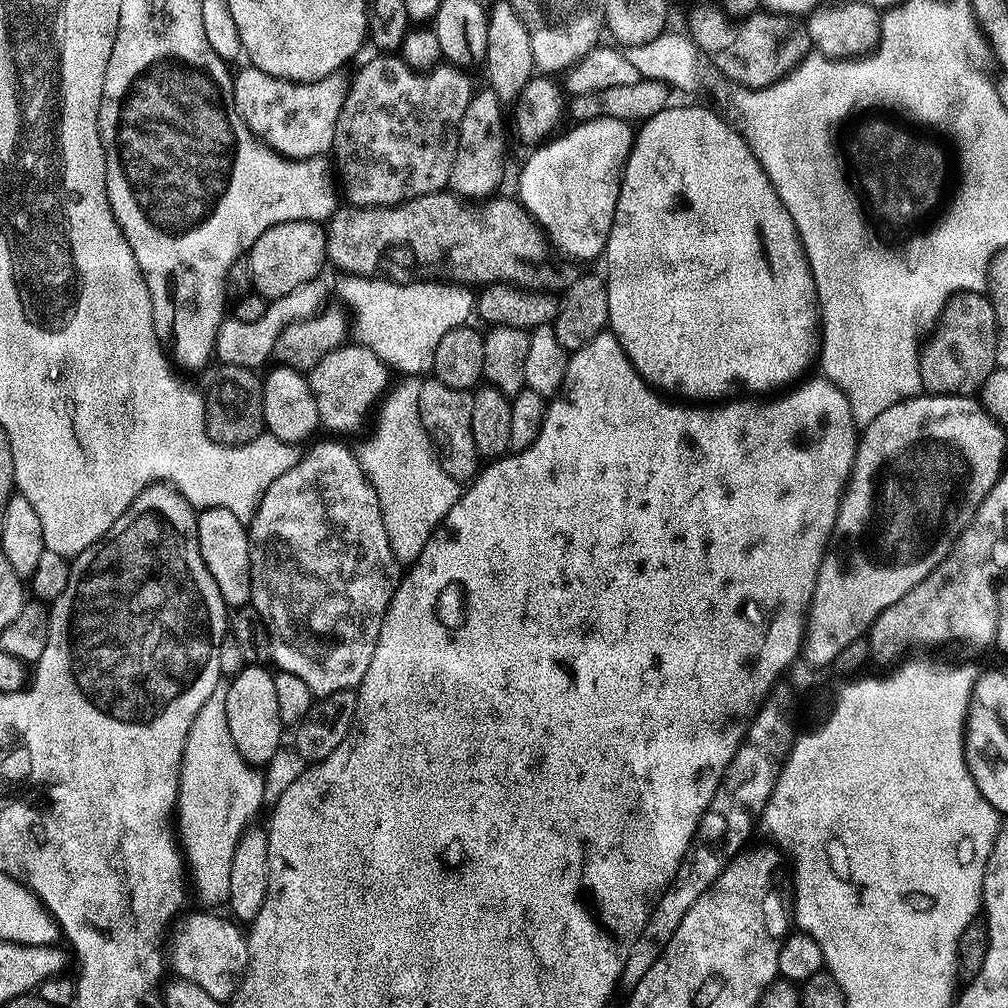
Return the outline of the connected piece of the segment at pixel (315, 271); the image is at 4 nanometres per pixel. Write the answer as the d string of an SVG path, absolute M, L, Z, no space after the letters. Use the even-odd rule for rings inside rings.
M311 220L282 222L266 230L266 234L262 234L262 238L258 238L246 252L246 266L253 271L255 295L271 302L319 277L323 268L326 268L328 255L325 235L325 229Z

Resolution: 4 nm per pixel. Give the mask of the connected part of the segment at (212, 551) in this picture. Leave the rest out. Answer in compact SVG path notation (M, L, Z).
M205 508L196 517L196 533L202 562L206 562L206 570L210 570L214 582L218 582L224 603L232 610L245 607L252 599L250 546L245 521L225 508Z

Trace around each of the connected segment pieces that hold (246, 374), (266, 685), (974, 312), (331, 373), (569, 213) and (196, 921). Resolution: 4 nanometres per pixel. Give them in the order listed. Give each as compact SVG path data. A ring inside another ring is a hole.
M225 367L224 373L206 388L204 409L206 430L214 442L227 448L237 448L260 439L264 426L264 381L250 368Z
M246 666L238 675L227 681L226 687L226 726L230 726L230 738L234 738L234 746L238 746L238 754L248 764L265 766L276 756L280 748L280 739L286 732L286 725L278 718L278 697L274 691L274 675L264 666Z
M976 298L973 304L960 304L955 308L955 306L949 307L945 311L942 319L939 321L938 327L935 332L931 335L930 341L932 342L923 349L922 355L920 357L920 383L922 385L923 391L925 393L934 396L971 396L975 397L979 393L980 388L986 382L986 378L990 378L990 374L996 371L998 365L996 363L996 315L992 309L991 303L987 299L980 300L984 298Z
M350 342L336 348L306 376L310 390L314 394L314 402L318 406L321 425L325 429L328 427L332 431L329 433L332 434L358 431L389 391L388 375L390 369L384 360L378 358L374 350L364 347L363 344Z
M599 116L596 120L569 129L565 136L557 135L539 145L533 151L536 153L525 162L524 169L520 172L518 200L536 222L547 243L549 240L562 255L569 256L572 260L592 260L595 256L603 257L604 248L608 245L614 210L618 206L620 181L624 179L624 164L632 149L634 128L618 118Z
M206 910L186 919L173 931L170 964L179 979L190 980L221 1004L235 996L248 969L249 948L247 935L231 919L224 920ZM173 946L173 950L172 950Z

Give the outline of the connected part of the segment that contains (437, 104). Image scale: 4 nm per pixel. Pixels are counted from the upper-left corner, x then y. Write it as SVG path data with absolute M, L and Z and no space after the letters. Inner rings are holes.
M396 54L374 56L369 64L361 66L356 81L351 81L334 130L331 155L343 199L345 196L349 205L370 208L404 204L419 196L445 191L458 152L459 126L474 93L471 78L463 67L448 62L431 70L417 70Z

